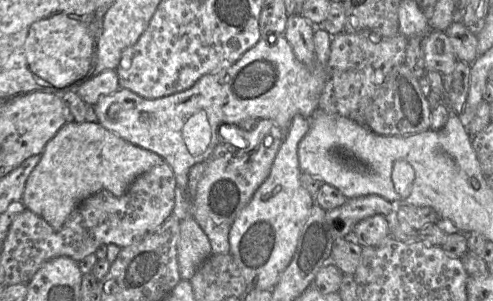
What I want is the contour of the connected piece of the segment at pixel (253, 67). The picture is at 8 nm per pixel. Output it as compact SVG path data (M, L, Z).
M321 28L313 34L315 62L313 68L302 64L284 35L272 34L247 50L235 63L204 75L192 87L157 99L146 99L136 93L119 88L116 92L101 97L92 106L98 123L116 133L122 139L143 149L158 154L173 170L176 187L187 193L190 169L205 161L218 143L218 127L223 124L238 125L244 119L268 119L274 121L283 133L283 139L296 115L309 118L318 107L319 98L328 79L331 36Z

